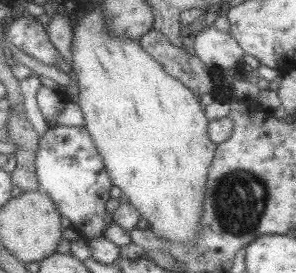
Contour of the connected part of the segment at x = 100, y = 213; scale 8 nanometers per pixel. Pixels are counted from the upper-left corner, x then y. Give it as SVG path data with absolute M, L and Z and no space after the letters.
M50 127L39 139L35 168L40 190L51 196L57 210L70 220L74 230L87 239L104 237L105 230L113 221L112 214L106 211L106 203L114 184L87 127Z

